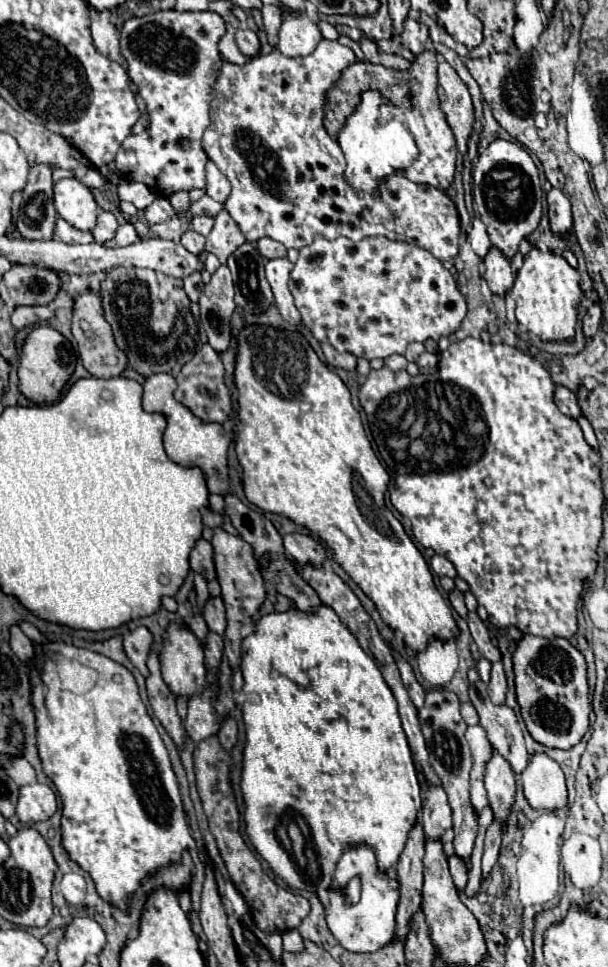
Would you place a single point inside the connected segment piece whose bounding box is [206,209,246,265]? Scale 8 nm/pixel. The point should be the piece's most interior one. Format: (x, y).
(225, 236)

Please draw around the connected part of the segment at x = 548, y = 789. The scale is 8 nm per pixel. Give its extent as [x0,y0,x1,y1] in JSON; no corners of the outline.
[518,753,566,811]

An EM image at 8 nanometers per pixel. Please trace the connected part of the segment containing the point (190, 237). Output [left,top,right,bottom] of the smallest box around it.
[182,229,204,255]

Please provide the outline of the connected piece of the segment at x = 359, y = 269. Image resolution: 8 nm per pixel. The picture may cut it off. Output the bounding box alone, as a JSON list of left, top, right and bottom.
[288,235,466,361]

